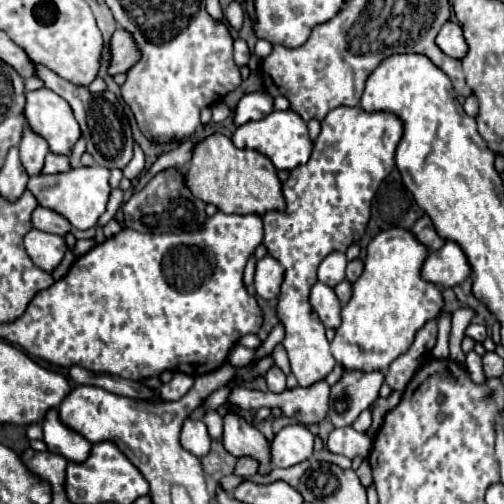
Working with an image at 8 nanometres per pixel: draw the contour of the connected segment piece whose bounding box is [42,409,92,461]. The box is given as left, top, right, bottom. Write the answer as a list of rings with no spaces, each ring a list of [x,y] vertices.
[[[50,409],[42,421],[44,427],[44,443],[48,445],[48,451],[60,453],[68,461],[84,461],[90,453],[92,443],[86,441],[80,433],[68,429],[56,409]]]

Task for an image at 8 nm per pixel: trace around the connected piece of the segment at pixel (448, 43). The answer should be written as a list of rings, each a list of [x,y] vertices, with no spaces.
[[[446,21],[440,29],[440,33],[436,35],[436,45],[448,55],[448,57],[454,57],[454,59],[462,59],[468,51],[468,45],[464,41],[464,35],[462,35],[462,29],[458,23],[452,23],[452,21]]]

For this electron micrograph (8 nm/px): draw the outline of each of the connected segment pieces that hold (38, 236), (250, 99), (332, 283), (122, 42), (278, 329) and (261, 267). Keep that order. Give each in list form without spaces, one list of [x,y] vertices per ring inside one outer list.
[[[30,229],[26,233],[24,247],[34,265],[44,269],[46,273],[52,273],[62,263],[64,253],[68,251],[64,237],[54,233],[44,233],[38,229]]]
[[[264,91],[244,95],[234,109],[234,125],[240,127],[248,121],[256,121],[256,119],[266,117],[268,113],[272,113],[272,101],[274,99]]]
[[[340,251],[330,253],[318,267],[318,281],[328,285],[328,287],[336,287],[340,281],[344,281],[344,271],[346,271],[346,255]]]
[[[116,29],[112,39],[110,39],[110,65],[108,65],[108,75],[116,73],[126,73],[136,61],[140,53],[132,37],[124,29]]]
[[[278,323],[273,330],[270,332],[268,337],[262,342],[256,350],[256,355],[251,362],[251,364],[255,364],[261,358],[270,355],[274,349],[274,347],[281,343],[285,335],[285,329],[282,323]]]
[[[266,255],[256,263],[254,289],[256,289],[256,295],[260,295],[262,299],[274,299],[280,291],[282,279],[284,279],[284,269],[274,257]]]

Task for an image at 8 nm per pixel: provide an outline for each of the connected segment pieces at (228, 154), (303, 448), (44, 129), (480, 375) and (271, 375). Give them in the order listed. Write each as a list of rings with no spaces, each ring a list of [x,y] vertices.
[[[222,133],[208,135],[206,139],[194,145],[190,167],[184,173],[184,177],[194,197],[202,199],[204,203],[216,205],[222,213],[264,215],[266,211],[284,209],[282,185],[278,181],[272,161],[258,151],[234,147],[234,143]]]
[[[294,423],[284,427],[272,441],[272,461],[276,467],[292,467],[312,457],[314,435],[306,425]]]
[[[50,89],[28,91],[24,115],[28,127],[46,139],[52,153],[70,153],[80,137],[70,105]]]
[[[470,351],[466,355],[466,369],[470,373],[470,379],[476,383],[476,385],[482,385],[486,381],[484,377],[484,371],[482,371],[482,361],[480,361],[480,355],[476,355],[474,351]]]
[[[272,365],[272,369],[268,369],[264,379],[268,383],[268,389],[274,393],[280,393],[286,389],[286,375],[282,373],[282,369],[278,365]]]

